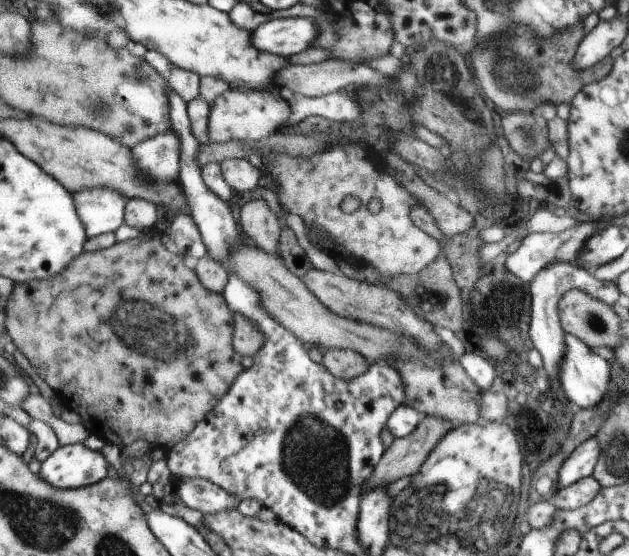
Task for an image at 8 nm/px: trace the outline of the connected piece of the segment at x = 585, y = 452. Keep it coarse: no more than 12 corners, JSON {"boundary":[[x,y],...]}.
{"boundary":[[595,437],[577,445],[557,471],[557,488],[592,476],[602,448]]}

